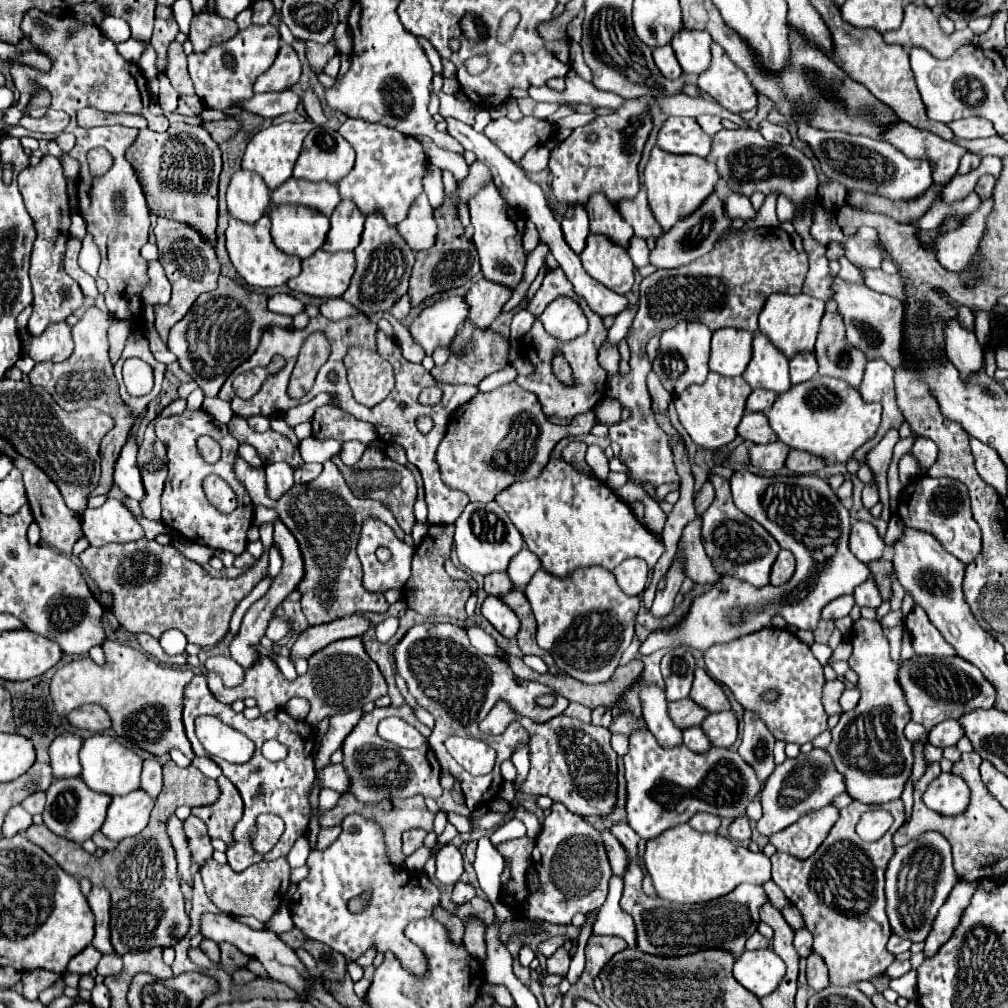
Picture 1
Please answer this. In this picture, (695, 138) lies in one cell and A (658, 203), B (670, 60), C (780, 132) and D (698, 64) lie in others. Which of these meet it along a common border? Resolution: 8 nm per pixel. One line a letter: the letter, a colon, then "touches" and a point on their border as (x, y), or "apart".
A: touches (679, 154)
B: apart
C: apart
D: apart

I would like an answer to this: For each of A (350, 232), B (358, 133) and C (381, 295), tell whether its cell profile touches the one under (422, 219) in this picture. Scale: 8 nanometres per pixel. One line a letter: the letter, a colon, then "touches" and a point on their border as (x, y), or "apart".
A: apart
B: touches (409, 209)
C: touches (404, 239)

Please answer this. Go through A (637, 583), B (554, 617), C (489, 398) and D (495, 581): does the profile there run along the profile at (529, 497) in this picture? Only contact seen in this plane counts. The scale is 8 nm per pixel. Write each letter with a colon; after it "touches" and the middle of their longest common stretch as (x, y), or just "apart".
A: touches (629, 558)
B: touches (576, 568)
C: touches (524, 479)
D: apart

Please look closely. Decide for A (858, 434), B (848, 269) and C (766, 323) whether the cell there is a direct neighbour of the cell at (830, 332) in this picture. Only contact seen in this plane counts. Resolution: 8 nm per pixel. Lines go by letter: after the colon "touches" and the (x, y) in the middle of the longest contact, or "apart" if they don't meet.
A: touches (838, 378)
B: apart
C: touches (818, 329)

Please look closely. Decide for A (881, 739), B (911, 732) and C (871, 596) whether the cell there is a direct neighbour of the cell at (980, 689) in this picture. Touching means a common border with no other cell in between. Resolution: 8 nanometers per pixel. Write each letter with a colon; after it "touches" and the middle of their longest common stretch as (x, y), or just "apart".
A: touches (901, 692)
B: touches (920, 724)
C: apart

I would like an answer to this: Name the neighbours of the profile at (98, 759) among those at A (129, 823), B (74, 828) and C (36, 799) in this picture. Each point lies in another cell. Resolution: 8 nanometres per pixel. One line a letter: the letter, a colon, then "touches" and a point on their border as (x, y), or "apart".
A: touches (126, 793)
B: touches (94, 790)
C: apart

